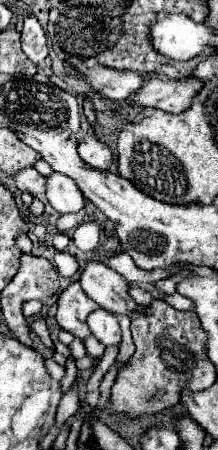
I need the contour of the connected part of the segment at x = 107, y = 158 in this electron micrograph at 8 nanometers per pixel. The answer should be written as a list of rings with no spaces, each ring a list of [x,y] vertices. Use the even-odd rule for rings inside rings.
[[[95,136],[83,138],[79,142],[79,146],[77,146],[77,152],[93,168],[107,170],[113,164],[113,154],[111,154],[109,146],[105,146],[103,142],[99,142]]]

